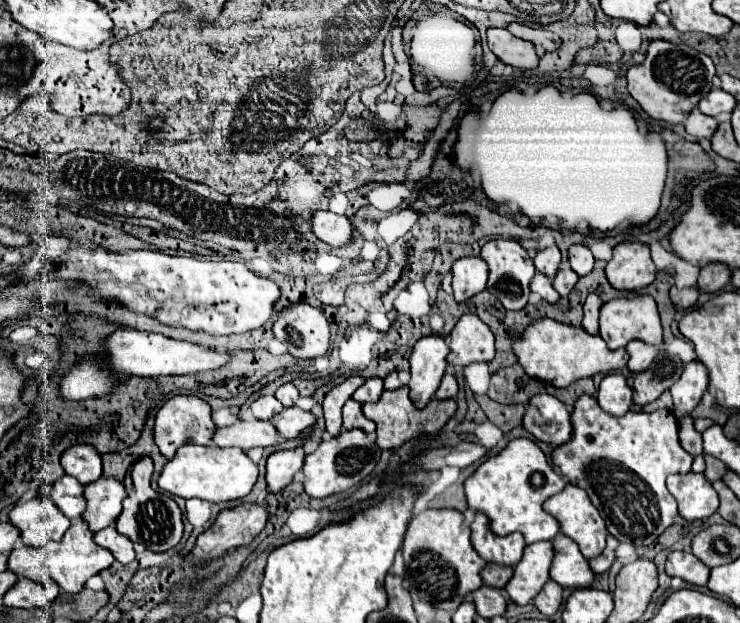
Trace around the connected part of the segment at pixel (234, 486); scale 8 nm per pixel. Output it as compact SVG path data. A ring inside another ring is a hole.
M180 446L176 456L166 462L158 486L182 498L202 498L208 502L224 502L244 498L258 478L258 466L248 458L247 451L216 446Z

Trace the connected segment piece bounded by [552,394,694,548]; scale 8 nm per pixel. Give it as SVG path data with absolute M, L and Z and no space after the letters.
M582 394L574 402L572 410L572 438L552 450L552 464L560 470L566 482L586 490L592 504L604 518L608 532L620 542L632 542L638 548L652 544L678 516L676 500L666 488L666 478L670 474L690 472L692 456L678 442L678 422L670 410L656 412L628 412L624 416L612 416L598 406L598 400L590 394Z

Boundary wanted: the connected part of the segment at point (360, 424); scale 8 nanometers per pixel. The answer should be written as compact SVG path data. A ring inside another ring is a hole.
M350 398L344 404L344 428L348 428L348 430L350 428L362 428L362 430L374 432L376 430L376 424L362 414L362 404L356 402L354 398Z

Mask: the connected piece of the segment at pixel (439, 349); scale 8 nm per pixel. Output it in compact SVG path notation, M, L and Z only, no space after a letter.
M430 334L422 336L410 354L410 400L422 408L438 390L440 380L446 372L446 356L450 346L444 336Z

